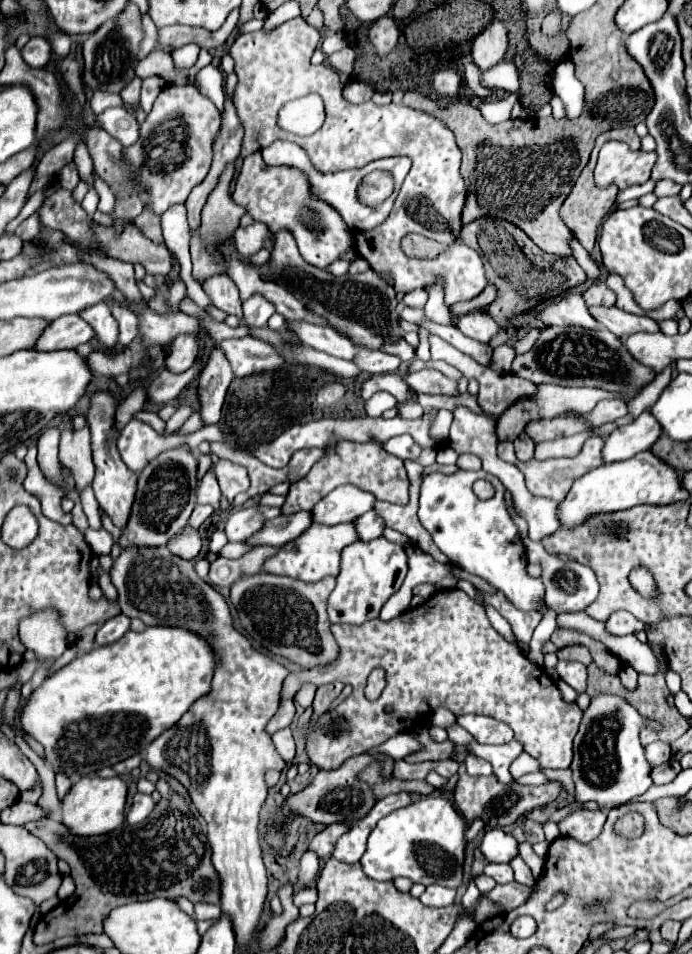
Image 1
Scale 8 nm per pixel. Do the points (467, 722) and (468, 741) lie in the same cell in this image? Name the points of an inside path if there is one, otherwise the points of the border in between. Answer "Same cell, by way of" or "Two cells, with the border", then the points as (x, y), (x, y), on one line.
Two cells, with the border (467, 731), (470, 734), (472, 734), (476, 741), (483, 745), (502, 745), (511, 742), (514, 739)

